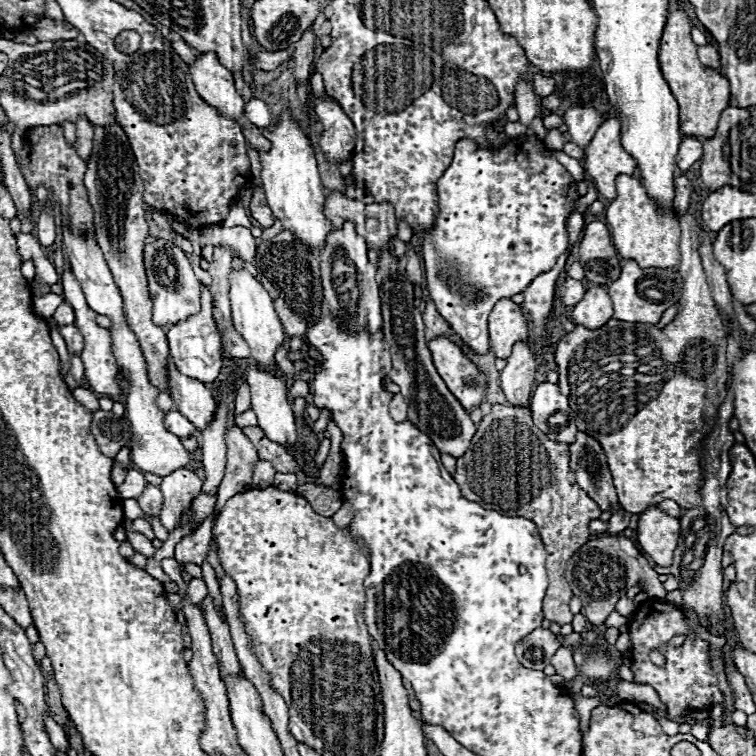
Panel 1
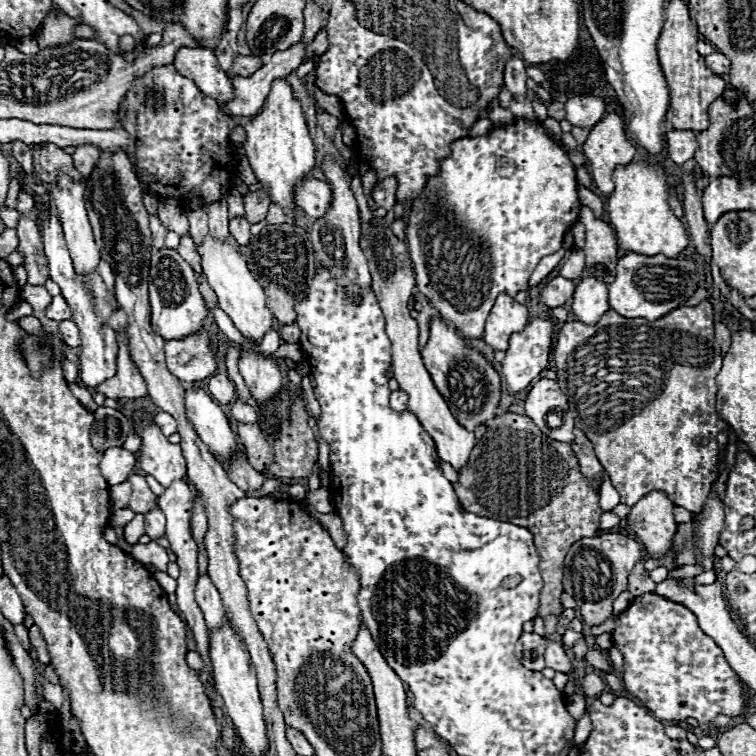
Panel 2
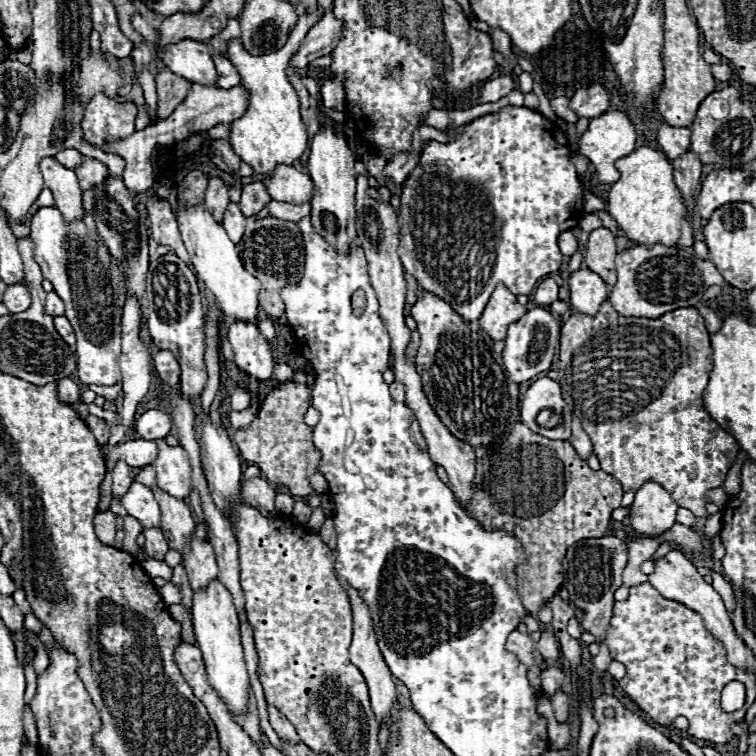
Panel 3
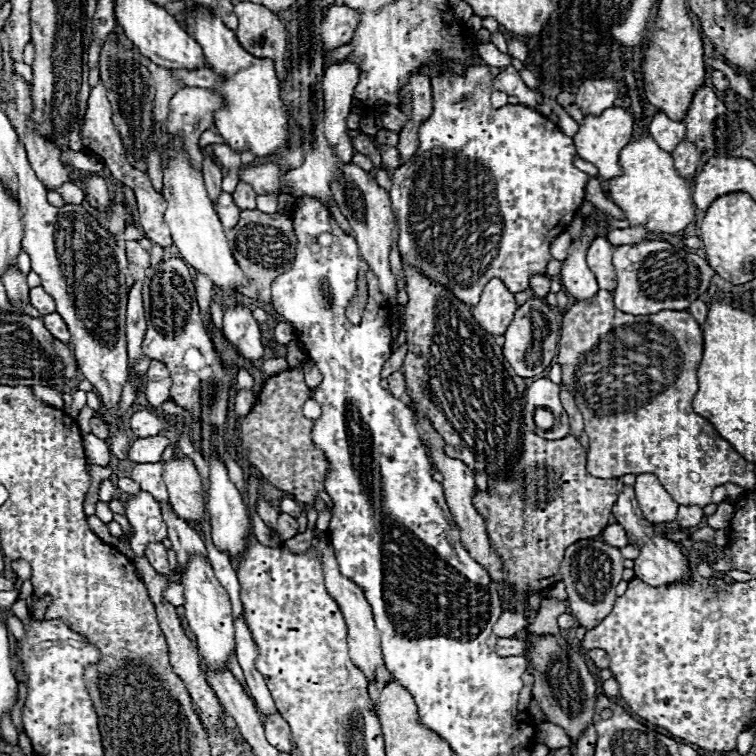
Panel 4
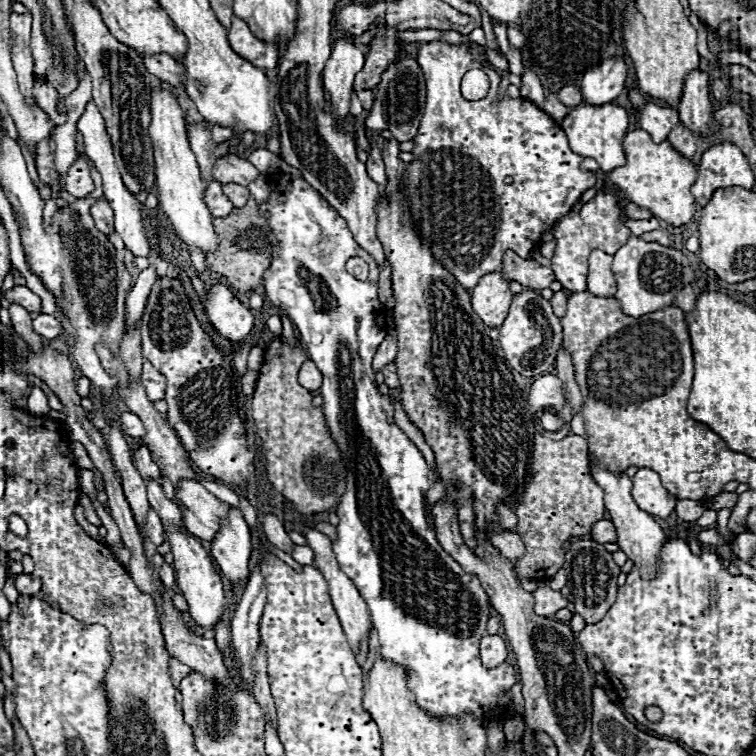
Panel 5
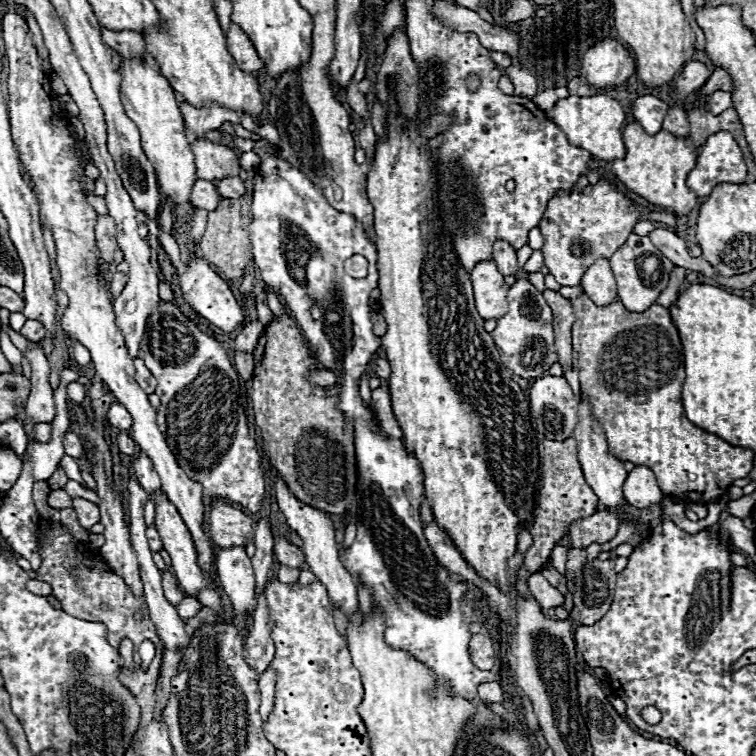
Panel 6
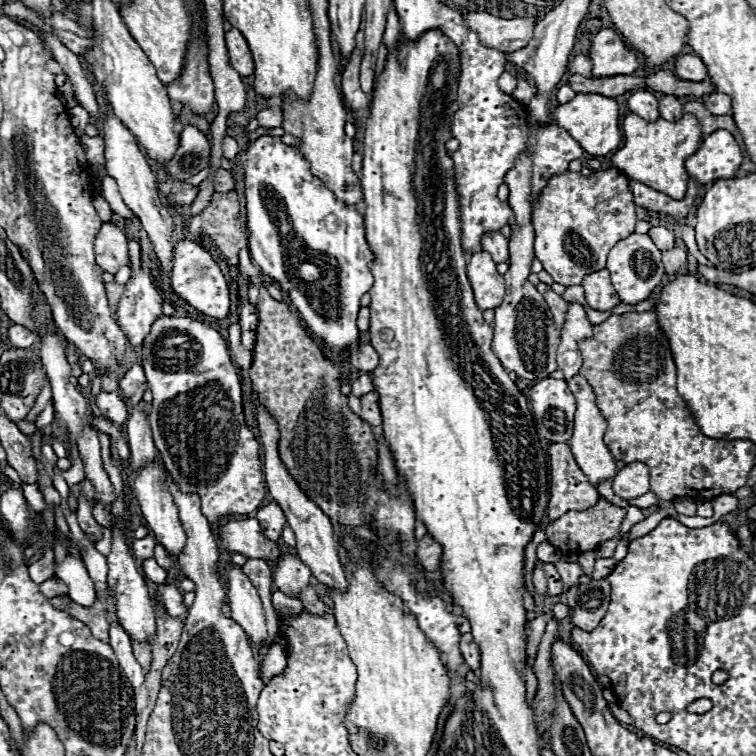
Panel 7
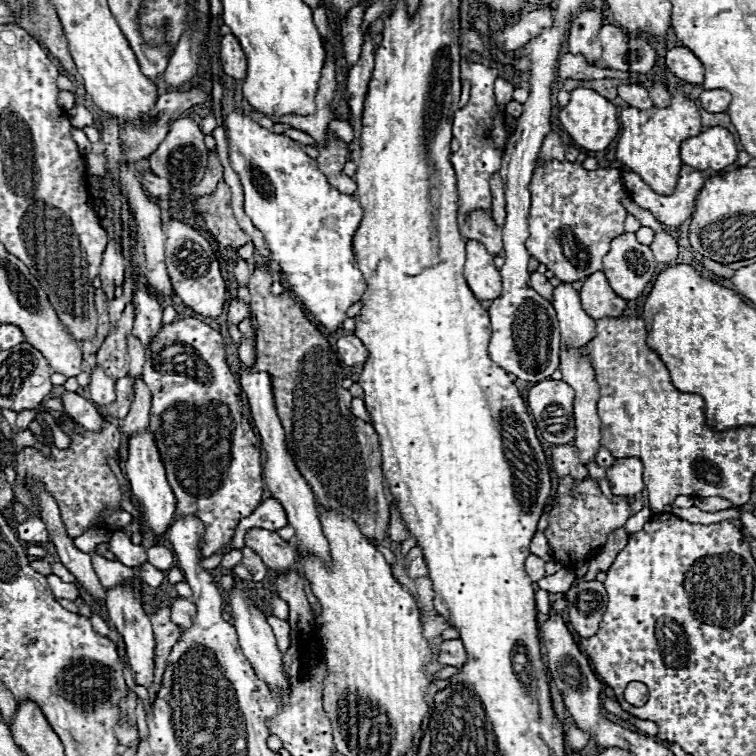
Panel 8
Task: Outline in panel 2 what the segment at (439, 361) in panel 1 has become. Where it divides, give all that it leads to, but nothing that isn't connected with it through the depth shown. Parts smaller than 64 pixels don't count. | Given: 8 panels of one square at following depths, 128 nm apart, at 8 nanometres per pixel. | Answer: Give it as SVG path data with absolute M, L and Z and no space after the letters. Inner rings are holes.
M434 316L430 320L430 338L428 338L428 344L420 350L420 354L422 354L424 366L432 376L436 390L446 400L452 416L458 420L462 428L468 428L470 432L474 432L476 426L480 424L488 426L488 422L498 416L500 412L498 404L502 396L498 372L486 360L486 356L470 348L464 336L454 326L448 326L444 318Z

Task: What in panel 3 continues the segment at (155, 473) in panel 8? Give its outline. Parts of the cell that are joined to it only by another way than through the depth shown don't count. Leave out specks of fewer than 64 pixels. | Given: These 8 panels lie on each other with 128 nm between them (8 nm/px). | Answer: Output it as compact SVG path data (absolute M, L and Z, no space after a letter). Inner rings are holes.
M212 580L202 590L196 590L192 594L192 624L196 642L204 654L206 670L208 670L208 682L218 692L218 696L228 704L230 712L246 714L248 708L248 672L244 662L244 652L240 644L240 628L238 628L238 612L232 604L230 592L218 582Z

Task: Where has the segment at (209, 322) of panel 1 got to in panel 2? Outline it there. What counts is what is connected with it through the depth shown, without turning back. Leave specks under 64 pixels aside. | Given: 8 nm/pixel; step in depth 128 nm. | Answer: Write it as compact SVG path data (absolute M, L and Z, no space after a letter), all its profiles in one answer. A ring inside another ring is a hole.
M200 330L184 340L166 342L166 368L182 382L204 380L214 374L216 358L210 350L212 332Z

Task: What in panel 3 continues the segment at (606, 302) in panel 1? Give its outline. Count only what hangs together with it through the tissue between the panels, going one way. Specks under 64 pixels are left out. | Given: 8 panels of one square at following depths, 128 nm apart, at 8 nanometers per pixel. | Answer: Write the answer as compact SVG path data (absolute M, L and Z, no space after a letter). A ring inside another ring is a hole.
M588 268L574 270L570 274L568 284L570 284L570 304L574 306L576 312L594 316L598 312L598 306L608 296L606 282Z

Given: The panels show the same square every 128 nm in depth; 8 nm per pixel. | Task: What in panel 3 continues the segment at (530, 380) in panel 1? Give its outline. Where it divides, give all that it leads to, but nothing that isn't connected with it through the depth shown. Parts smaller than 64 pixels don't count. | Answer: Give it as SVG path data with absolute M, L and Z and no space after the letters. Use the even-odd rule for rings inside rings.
M544 306L528 310L518 322L510 324L508 334L506 334L506 348L502 352L504 370L508 378L512 382L526 382L534 378L536 374L550 370L558 338L560 338L560 322Z

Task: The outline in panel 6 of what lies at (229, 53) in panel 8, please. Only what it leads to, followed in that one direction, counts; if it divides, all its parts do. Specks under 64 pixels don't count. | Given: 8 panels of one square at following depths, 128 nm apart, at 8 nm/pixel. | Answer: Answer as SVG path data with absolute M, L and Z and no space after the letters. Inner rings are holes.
M238 24L230 26L230 30L226 32L226 40L228 40L228 52L234 56L240 70L256 72L264 66L254 50L250 38L242 32L242 28Z

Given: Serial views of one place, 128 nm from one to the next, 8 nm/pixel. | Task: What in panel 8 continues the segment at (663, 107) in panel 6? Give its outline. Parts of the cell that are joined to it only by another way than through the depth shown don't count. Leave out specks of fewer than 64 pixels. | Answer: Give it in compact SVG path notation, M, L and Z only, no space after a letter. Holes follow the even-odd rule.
M620 84L618 96L622 100L626 100L632 108L638 108L638 110L652 108L652 100L648 96L648 90L642 84Z

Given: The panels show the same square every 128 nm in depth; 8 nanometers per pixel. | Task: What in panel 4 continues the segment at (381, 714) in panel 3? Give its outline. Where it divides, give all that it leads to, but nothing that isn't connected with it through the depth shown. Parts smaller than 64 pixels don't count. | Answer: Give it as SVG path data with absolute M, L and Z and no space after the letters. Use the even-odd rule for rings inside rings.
M320 532L318 536L318 550L322 552L322 566L324 566L324 576L326 576L326 590L328 594L336 600L336 604L340 606L342 610L342 616L346 620L346 626L348 626L348 646L350 646L350 658L352 662L368 676L368 680L372 682L374 680L374 670L378 664L382 664L382 652L380 652L380 636L378 636L378 630L374 626L374 620L372 620L372 612L370 612L370 604L366 602L364 598L364 592L348 578L344 578L340 572L338 572L338 562L334 558L334 548L330 544L330 540L326 538L324 532Z

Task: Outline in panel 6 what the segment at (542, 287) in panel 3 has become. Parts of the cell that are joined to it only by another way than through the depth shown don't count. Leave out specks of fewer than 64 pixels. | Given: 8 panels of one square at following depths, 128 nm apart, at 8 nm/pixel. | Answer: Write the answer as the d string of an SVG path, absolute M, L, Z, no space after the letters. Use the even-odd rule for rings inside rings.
M496 240L494 244L494 252L492 252L494 262L498 264L498 270L504 276L514 276L516 272L520 272L518 264L516 264L516 250L506 242L506 240Z

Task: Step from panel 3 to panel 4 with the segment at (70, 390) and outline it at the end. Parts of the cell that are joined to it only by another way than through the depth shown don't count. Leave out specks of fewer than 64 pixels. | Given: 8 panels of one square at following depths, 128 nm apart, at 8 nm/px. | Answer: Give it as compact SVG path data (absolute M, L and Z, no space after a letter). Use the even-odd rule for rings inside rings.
M34 386L32 388L32 392L34 392L34 396L38 398L38 400L42 400L44 404L48 404L48 406L54 406L54 408L62 408L62 404L64 404L64 400L60 398L60 390L54 390L54 388L46 388L46 386Z

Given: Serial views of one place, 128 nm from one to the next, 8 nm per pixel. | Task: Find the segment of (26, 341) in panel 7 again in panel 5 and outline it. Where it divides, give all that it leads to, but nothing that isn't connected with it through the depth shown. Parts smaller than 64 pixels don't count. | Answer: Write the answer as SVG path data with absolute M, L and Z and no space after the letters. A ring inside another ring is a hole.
M38 314L38 316L32 320L32 328L34 328L34 332L40 334L44 340L52 340L52 338L56 338L56 336L62 332L60 322L58 322L54 316L50 316L50 314Z

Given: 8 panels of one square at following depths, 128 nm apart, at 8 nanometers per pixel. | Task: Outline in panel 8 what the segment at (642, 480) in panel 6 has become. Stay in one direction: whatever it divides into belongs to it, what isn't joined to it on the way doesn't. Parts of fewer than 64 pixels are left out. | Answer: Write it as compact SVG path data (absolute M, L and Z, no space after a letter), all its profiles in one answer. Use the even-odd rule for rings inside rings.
M616 458L616 462L606 468L606 476L614 496L636 496L644 490L642 462L638 458Z

